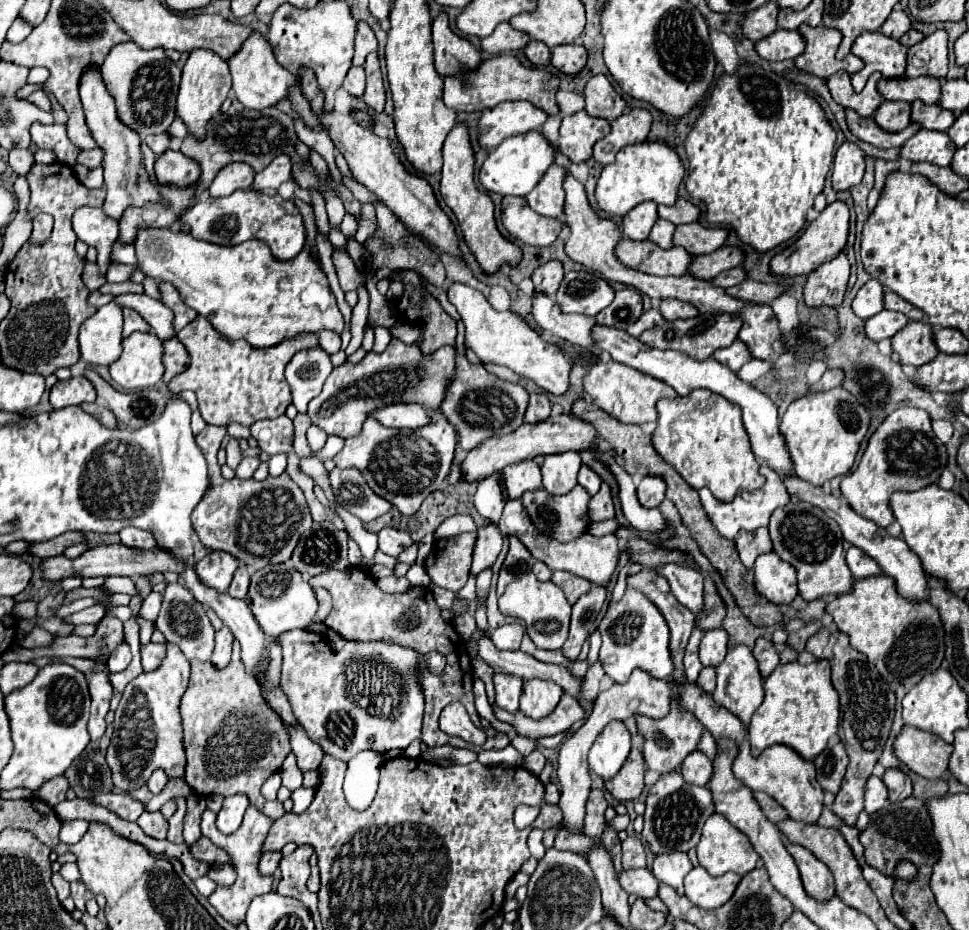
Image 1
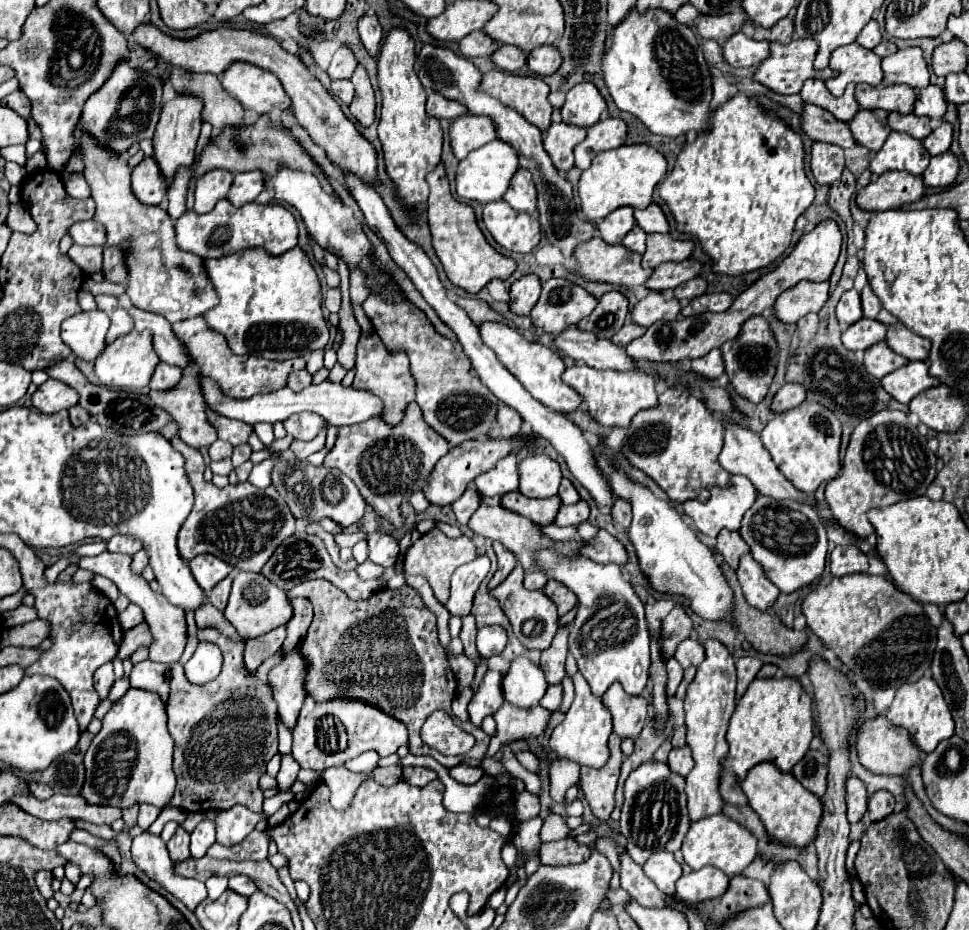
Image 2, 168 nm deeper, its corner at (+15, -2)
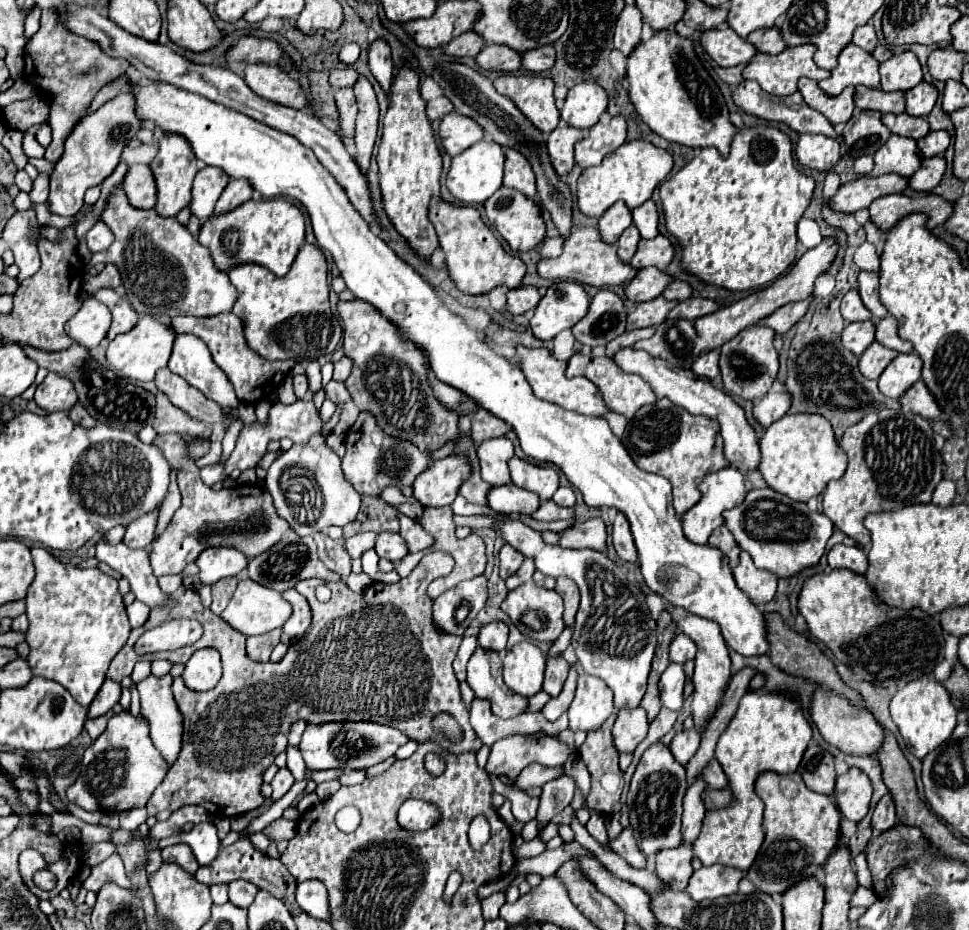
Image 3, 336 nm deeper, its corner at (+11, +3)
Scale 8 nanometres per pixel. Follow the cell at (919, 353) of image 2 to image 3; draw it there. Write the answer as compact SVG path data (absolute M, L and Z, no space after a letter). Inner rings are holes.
M888 315L884 321L876 321L876 341L900 353L912 353L912 343L898 335L898 321L892 315Z

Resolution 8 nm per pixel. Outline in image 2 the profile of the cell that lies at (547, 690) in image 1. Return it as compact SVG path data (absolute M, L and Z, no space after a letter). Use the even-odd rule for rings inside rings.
M520 656L510 662L510 670L502 678L504 698L520 708L532 708L546 694L548 682L540 666L536 666L530 658Z

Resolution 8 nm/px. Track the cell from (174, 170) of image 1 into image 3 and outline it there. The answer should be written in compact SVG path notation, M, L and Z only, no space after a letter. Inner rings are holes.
M132 165L124 179L130 205L138 209L152 209L156 205L156 181L148 165Z

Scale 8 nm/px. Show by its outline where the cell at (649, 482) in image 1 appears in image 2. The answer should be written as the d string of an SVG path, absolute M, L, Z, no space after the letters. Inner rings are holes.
M616 500L614 508L612 508L612 520L614 520L614 526L620 528L622 532L628 530L630 522L632 522L632 512L630 512L630 504L626 500Z

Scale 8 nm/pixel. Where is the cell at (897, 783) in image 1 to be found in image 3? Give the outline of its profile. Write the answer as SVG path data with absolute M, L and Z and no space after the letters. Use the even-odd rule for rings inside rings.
M886 793L876 809L874 809L874 815L872 815L872 827L876 831L884 831L884 829L890 829L892 825L896 825L896 805L894 805L894 799L890 793Z

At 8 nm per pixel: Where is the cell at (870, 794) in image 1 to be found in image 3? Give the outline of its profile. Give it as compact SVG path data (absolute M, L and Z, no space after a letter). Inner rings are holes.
M850 769L846 775L840 775L836 781L836 803L840 813L850 821L860 821L868 813L872 785L864 771Z

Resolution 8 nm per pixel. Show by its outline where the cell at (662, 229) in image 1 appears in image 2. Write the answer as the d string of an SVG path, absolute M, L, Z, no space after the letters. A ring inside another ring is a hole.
M634 226L634 228L624 236L622 246L628 248L628 250L632 250L632 252L636 252L636 254L644 254L644 248L646 248L644 242L646 242L646 232L644 232L642 228Z

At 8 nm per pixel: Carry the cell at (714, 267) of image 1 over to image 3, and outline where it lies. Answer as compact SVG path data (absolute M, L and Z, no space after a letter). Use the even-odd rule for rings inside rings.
M644 267L638 275L626 285L626 297L632 301L650 301L666 291L666 287L674 281L672 275L656 269Z

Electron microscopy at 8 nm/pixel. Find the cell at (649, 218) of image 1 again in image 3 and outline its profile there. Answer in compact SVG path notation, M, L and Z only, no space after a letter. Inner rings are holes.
M618 201L598 221L598 231L606 243L616 243L618 237L632 225L632 211Z

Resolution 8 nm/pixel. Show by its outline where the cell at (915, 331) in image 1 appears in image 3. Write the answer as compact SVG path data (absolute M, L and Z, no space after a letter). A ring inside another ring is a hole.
M874 341L860 357L860 371L866 379L878 379L880 373L886 369L886 365L896 357L898 353L894 349L888 349L884 345L878 345L878 341Z

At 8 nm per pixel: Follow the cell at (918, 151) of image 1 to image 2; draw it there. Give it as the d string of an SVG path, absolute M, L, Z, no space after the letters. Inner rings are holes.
M890 132L884 146L872 156L870 172L880 176L888 170L906 170L920 176L930 162L930 154L924 150L922 142L910 138L908 134Z

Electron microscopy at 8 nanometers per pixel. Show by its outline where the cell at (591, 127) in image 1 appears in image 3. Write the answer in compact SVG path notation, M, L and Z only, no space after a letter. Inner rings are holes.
M556 127L548 137L548 155L554 169L560 175L566 175L574 167L574 145L584 137L582 129L576 127Z

